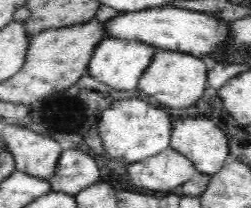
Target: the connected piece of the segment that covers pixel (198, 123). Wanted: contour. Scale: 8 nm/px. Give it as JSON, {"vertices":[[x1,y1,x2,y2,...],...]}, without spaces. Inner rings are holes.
{"vertices":[[175,118,170,147,191,160,203,174,219,172,230,156,229,137,209,118]]}

